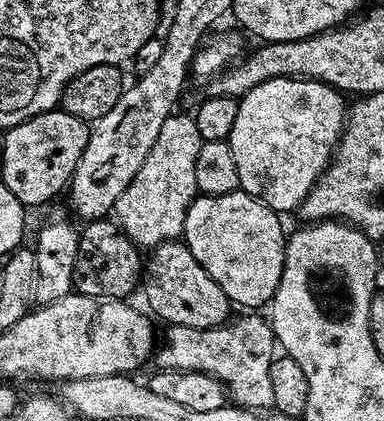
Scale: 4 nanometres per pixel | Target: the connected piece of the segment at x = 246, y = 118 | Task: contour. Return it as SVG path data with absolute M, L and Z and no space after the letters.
M275 78L258 84L250 93L239 99L238 116L227 142L238 163L240 189L252 198L257 198L272 210L295 211L328 167L332 155L346 125L345 95L324 82L311 82L309 78Z

